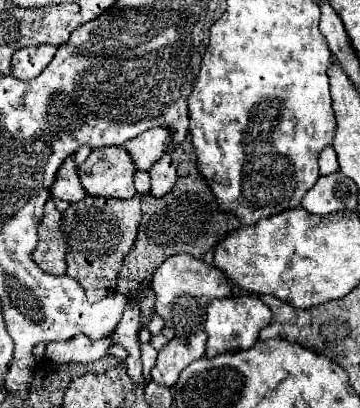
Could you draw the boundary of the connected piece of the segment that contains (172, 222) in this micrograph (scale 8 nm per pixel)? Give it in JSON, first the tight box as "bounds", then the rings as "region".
{"bounds":[117,137,239,299],"region":[[[187,137],[175,151],[173,151],[173,163],[177,165],[177,183],[171,189],[171,195],[153,197],[151,193],[143,195],[141,209],[143,219],[139,223],[137,241],[133,249],[125,255],[119,279],[117,279],[117,293],[123,293],[127,299],[135,299],[137,291],[143,285],[151,283],[151,277],[155,269],[171,255],[177,253],[189,253],[197,259],[203,259],[207,253],[213,253],[217,243],[233,229],[239,227],[239,221],[229,215],[221,213],[217,207],[215,197],[211,195],[205,179],[199,175],[195,165],[195,151],[191,145],[191,137]]]}

